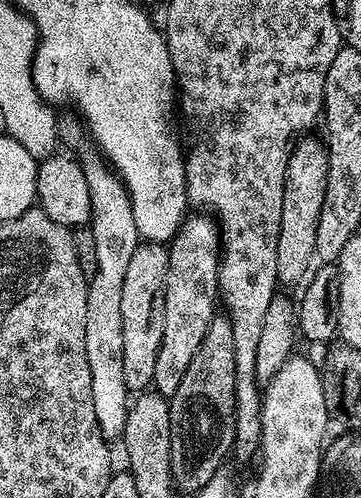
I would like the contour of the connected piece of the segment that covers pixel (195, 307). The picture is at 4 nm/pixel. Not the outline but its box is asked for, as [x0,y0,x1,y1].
[153,215,221,399]

